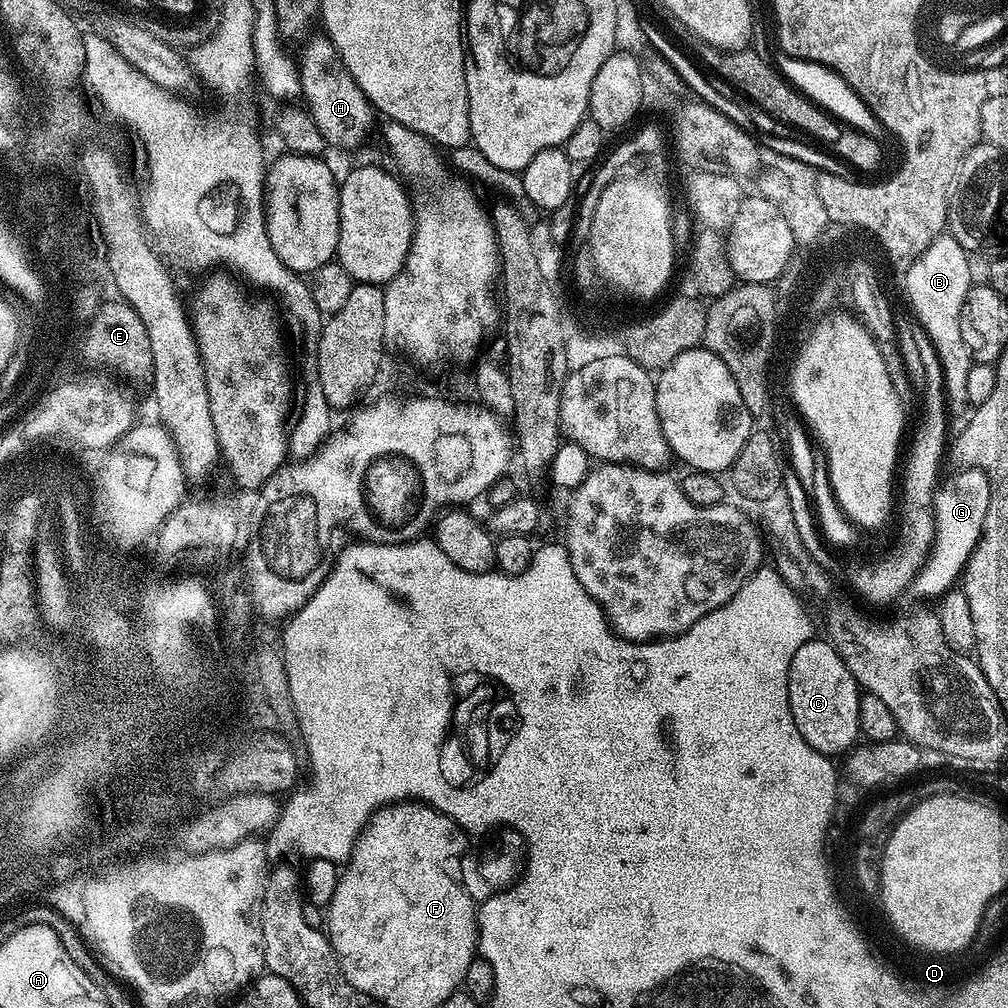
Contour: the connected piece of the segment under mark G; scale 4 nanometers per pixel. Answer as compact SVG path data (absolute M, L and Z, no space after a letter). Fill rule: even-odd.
M980 468L959 469L958 474L950 477L945 483L944 481L937 487L935 494L935 538L932 540L931 550L928 552L928 558L922 565L911 582L908 591L912 595L920 599L938 598L953 587L957 580L961 577L965 565L968 564L969 558L973 554L980 541L981 534L984 532L986 513L990 506L990 490L989 478Z

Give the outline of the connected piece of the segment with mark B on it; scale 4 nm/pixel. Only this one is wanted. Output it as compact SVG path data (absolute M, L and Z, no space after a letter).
M941 234L937 240L930 242L928 249L917 260L907 265L905 272L908 273L904 276L904 288L916 315L915 323L921 324L926 334L930 334L930 342L934 342L934 350L938 350L938 362L942 362L944 399L948 401L948 411L953 417L963 417L970 408L968 375L974 363L970 350L966 350L960 325L962 302L966 302L966 294L972 287L968 253L953 236Z

